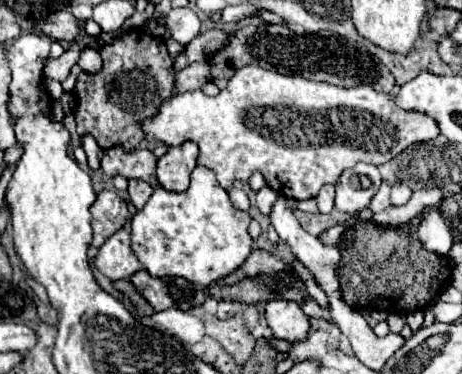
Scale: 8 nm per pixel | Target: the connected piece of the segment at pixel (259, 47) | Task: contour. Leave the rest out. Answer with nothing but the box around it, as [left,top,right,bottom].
[211,25,395,93]

